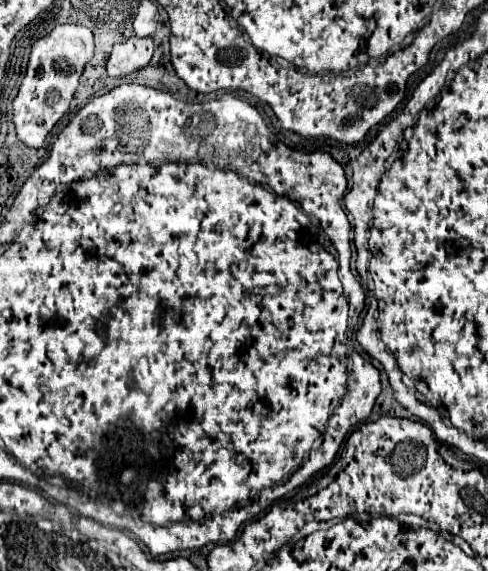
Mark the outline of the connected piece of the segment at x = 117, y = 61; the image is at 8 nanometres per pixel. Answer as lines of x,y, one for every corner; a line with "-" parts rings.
128,37
126,41
120,41
114,45
110,59
108,59
108,75
110,77
124,77
132,71
138,71
150,63
154,45
152,37

